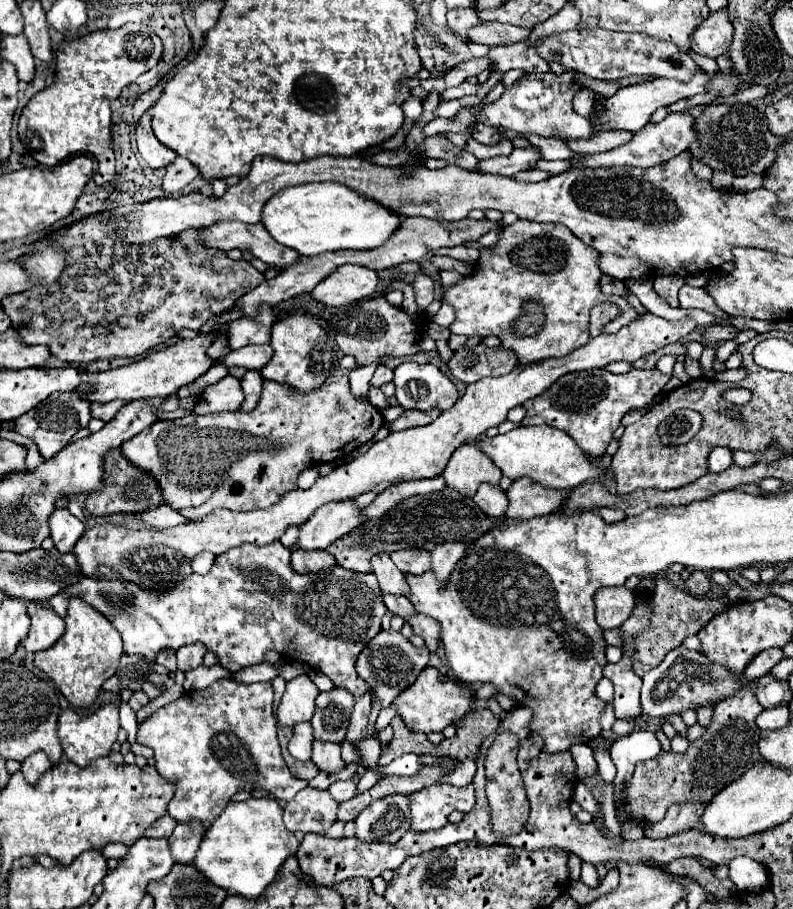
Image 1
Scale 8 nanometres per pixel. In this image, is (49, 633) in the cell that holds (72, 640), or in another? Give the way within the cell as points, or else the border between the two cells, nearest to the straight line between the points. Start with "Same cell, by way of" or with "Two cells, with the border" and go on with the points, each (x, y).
Two cells, with the border (31, 655), (51, 648), (60, 640), (63, 633), (66, 632), (64, 617)

